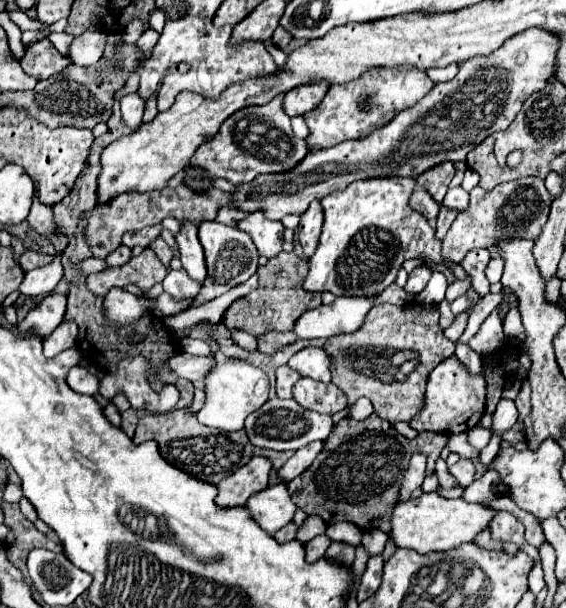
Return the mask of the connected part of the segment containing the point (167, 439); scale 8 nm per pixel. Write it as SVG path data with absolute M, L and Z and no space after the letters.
M175 409L161 415L145 415L139 419L133 441L143 443L149 439L155 439L159 443L159 451L165 461L193 475L195 479L201 479L213 485L229 477L233 471L241 469L251 457L265 453L265 449L253 447L249 443L245 431L217 431L213 427L201 425L195 415L197 413L191 413L189 409Z

